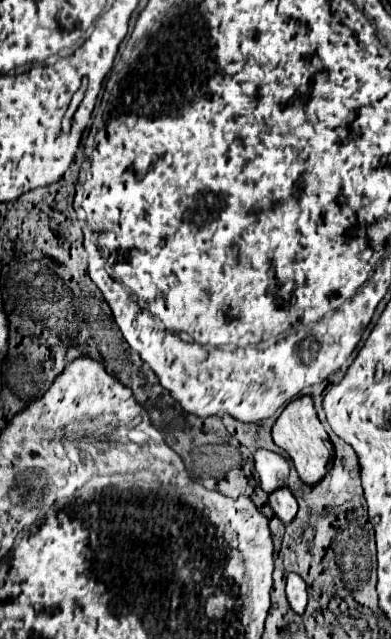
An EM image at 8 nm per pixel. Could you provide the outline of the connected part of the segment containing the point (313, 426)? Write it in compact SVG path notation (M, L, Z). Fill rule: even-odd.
M309 395L293 399L283 409L283 413L277 417L277 421L273 425L273 441L275 441L275 445L279 445L283 451L287 451L287 455L293 459L293 465L295 465L301 481L307 483L307 485L315 485L329 471L331 449L325 445L325 439L329 439L329 435L323 429L321 421L317 419L313 399Z

